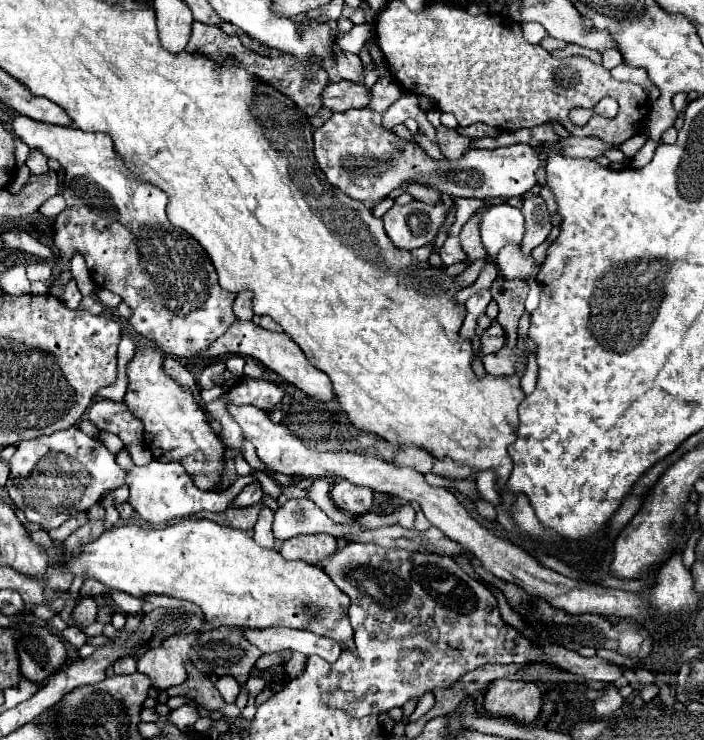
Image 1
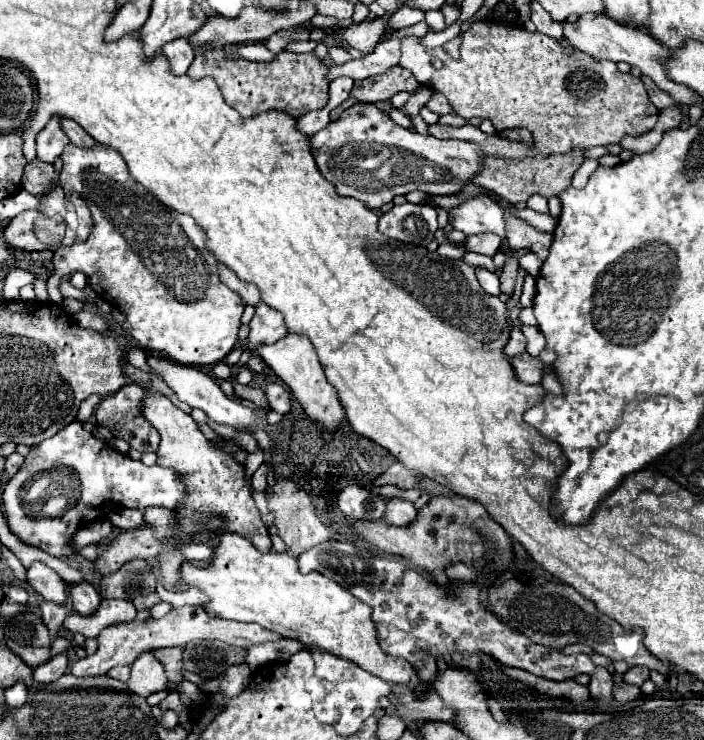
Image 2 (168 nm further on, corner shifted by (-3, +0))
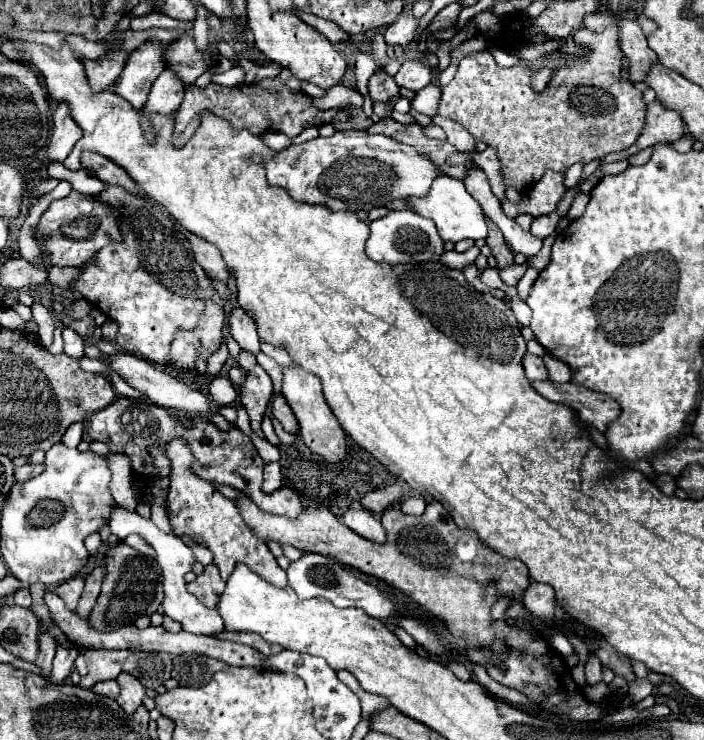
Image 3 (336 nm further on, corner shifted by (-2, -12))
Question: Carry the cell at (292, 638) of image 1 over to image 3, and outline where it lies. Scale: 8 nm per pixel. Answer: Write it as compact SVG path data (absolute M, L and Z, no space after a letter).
M85 650L85 662L89 668L89 674L81 678L81 688L91 688L95 682L101 680L115 680L121 672L123 660L129 656L129 650Z

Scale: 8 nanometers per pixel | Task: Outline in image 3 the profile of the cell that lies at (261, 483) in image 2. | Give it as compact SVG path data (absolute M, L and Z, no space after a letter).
M277 462L265 464L265 476L263 476L263 490L273 492L281 486L281 466Z

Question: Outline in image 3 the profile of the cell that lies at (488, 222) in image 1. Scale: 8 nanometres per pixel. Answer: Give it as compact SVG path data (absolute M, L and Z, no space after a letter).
M437 176L429 188L429 194L423 198L407 198L405 200L407 206L425 218L431 218L441 234L443 240L449 242L459 242L463 238L471 238L471 240L479 240L487 236L487 222L485 216L481 212L481 206L477 204L477 200L473 200L473 196L465 190L465 184L457 178L451 176Z

